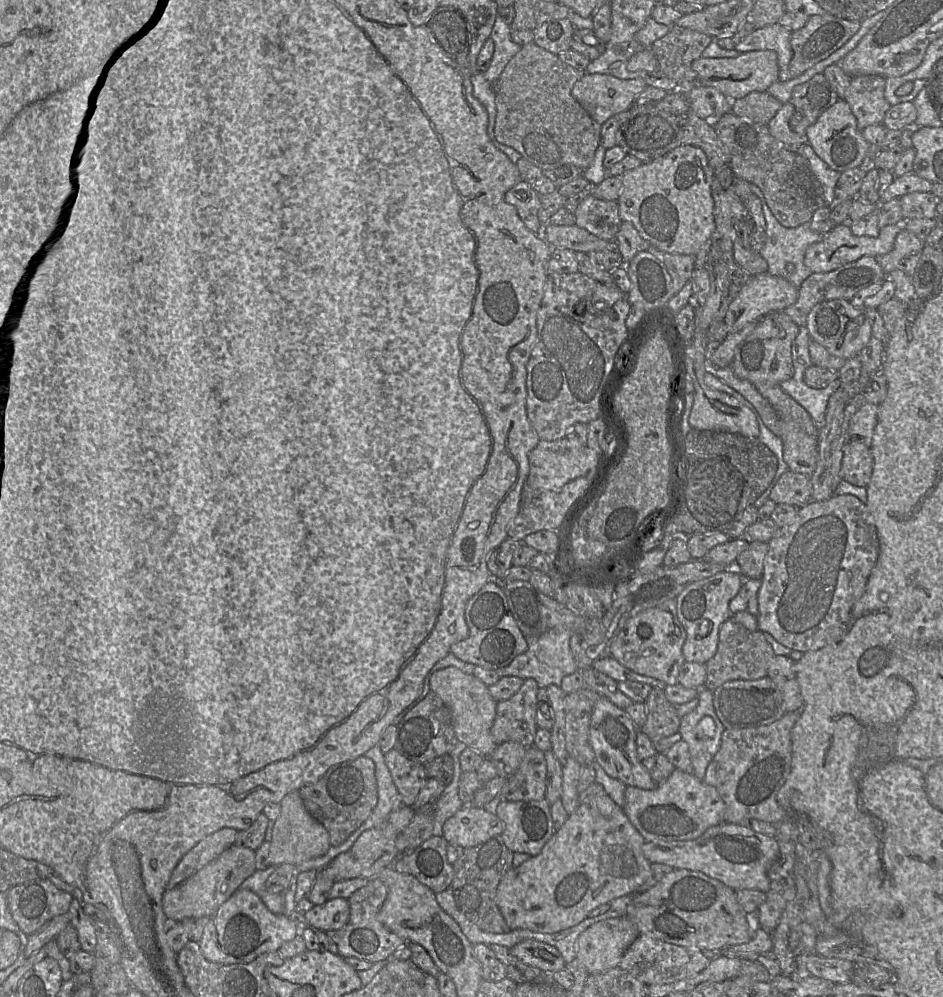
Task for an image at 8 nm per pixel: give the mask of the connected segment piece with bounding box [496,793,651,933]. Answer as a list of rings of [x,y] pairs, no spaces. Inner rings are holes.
[[[606,793],[597,794],[578,805],[539,854],[505,873],[497,887],[496,904],[511,930],[556,933],[575,926],[596,907],[621,896],[635,894],[637,888],[648,879],[651,863],[642,851],[644,842],[623,809]]]

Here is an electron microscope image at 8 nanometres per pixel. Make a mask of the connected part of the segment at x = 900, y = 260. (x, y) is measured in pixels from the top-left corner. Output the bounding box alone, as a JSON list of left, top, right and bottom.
[875,227,925,277]

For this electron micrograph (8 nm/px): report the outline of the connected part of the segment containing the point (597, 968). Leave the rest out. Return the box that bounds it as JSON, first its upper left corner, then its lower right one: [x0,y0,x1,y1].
[576,916,640,974]

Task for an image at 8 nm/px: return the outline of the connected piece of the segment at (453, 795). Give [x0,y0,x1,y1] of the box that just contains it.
[433,742,466,836]

